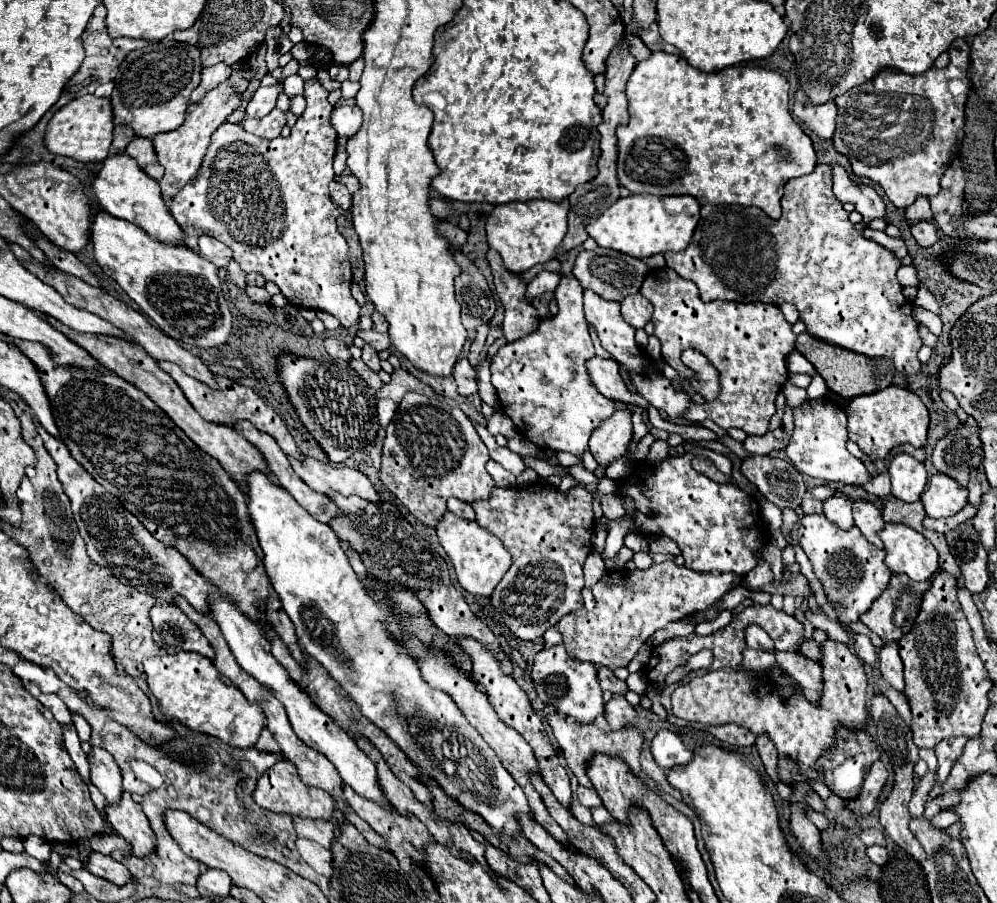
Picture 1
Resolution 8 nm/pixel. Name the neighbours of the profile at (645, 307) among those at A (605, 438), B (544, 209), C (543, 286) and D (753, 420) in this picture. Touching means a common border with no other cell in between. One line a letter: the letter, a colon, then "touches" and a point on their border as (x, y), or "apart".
A: apart
B: apart
C: apart
D: touches (650, 302)

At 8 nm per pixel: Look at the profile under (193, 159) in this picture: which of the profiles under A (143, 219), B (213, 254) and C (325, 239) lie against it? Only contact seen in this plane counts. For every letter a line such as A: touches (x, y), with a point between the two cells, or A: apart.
A: touches (161, 192)
B: apart
C: touches (199, 166)

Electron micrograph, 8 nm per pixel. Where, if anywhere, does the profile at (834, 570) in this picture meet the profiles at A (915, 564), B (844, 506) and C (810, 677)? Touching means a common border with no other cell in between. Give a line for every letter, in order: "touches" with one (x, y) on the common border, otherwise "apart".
A: touches (884, 557)
B: touches (836, 523)
C: apart

